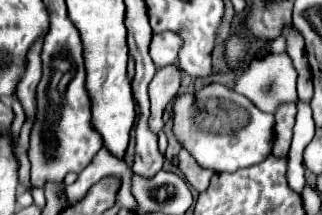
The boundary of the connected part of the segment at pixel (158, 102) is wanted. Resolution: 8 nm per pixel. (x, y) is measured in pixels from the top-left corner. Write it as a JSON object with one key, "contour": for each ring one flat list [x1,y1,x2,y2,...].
{"contour":[[176,65,160,67,152,77,148,85,148,95,150,95,150,111,152,111,150,125,154,133,158,133,164,127,162,123,164,109,178,95,178,89,180,89,180,69]]}

